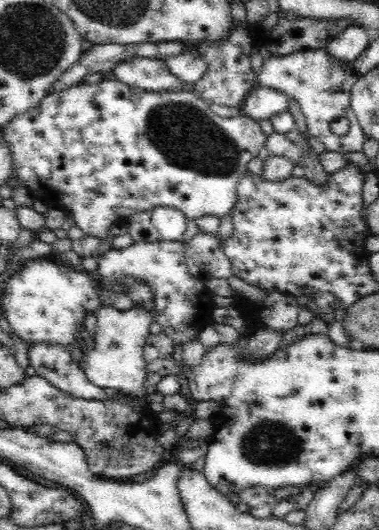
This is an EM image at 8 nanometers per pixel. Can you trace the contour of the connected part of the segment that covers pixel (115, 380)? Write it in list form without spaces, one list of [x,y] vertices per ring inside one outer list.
[[[104,304],[98,308],[97,315],[97,349],[95,353],[89,353],[85,357],[85,373],[89,383],[98,388],[113,388],[117,391],[127,392],[129,395],[142,396],[147,395],[145,390],[145,376],[147,369],[144,368],[143,345],[145,339],[149,337],[149,325],[152,322],[151,311],[142,305],[134,305],[128,310],[119,311],[112,306]]]

